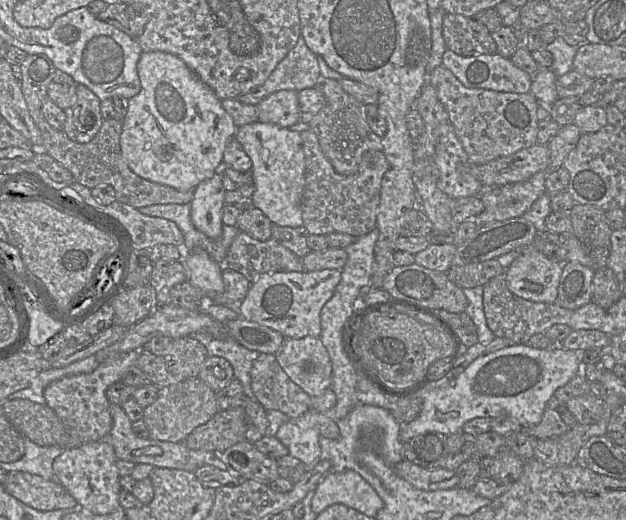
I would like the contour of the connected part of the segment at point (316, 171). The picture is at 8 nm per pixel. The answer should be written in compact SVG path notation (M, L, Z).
M311 129L300 134L306 166L305 189L301 200L303 226L310 235L346 233L360 237L371 232L376 227L381 183L388 170L384 152L382 150L365 152L357 172L352 175L342 175L335 171Z

